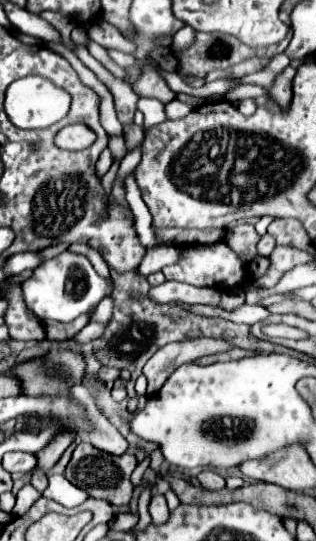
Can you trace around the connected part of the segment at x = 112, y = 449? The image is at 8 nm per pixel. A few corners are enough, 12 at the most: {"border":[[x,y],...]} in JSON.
{"border":[[84,385],[72,395],[84,403],[94,431],[90,443],[106,453],[122,455],[128,441],[98,411]]}

